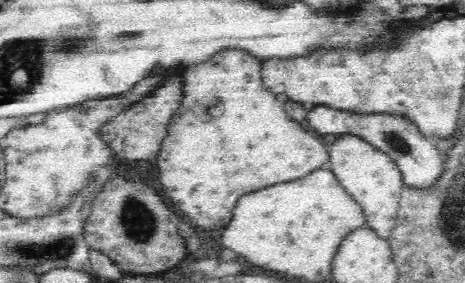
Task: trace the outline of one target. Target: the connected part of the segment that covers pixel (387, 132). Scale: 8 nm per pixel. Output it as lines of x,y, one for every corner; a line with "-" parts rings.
315,106
307,114
307,122
325,140
331,140
325,134
333,134
335,137
349,134
362,138
377,150
383,151
399,167
404,186
413,190
433,190
433,186
443,176
444,155
437,149
435,142
423,138
415,124
407,122
405,118
379,116
379,114
359,116
359,114
331,110
327,106

